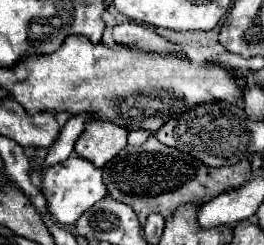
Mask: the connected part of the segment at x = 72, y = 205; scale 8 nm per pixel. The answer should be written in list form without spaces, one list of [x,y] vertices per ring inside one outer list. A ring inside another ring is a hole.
[[[74,154],[66,162],[50,166],[44,172],[42,188],[46,196],[46,208],[60,226],[72,226],[90,206],[108,196],[108,190],[102,180],[102,170],[96,168],[92,162],[86,162],[84,158]]]

